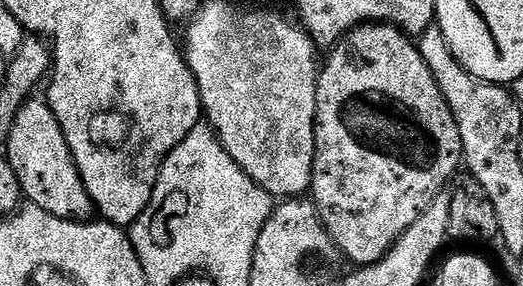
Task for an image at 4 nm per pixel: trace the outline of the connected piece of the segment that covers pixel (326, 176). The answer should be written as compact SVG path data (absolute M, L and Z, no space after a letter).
M357 26L329 51L330 59L325 59L318 75L314 171L309 193L324 228L338 245L339 255L355 262L358 268L380 261L392 244L416 224L435 196L447 189L464 162L460 128L456 128L456 120L421 49L410 42L397 26Z

